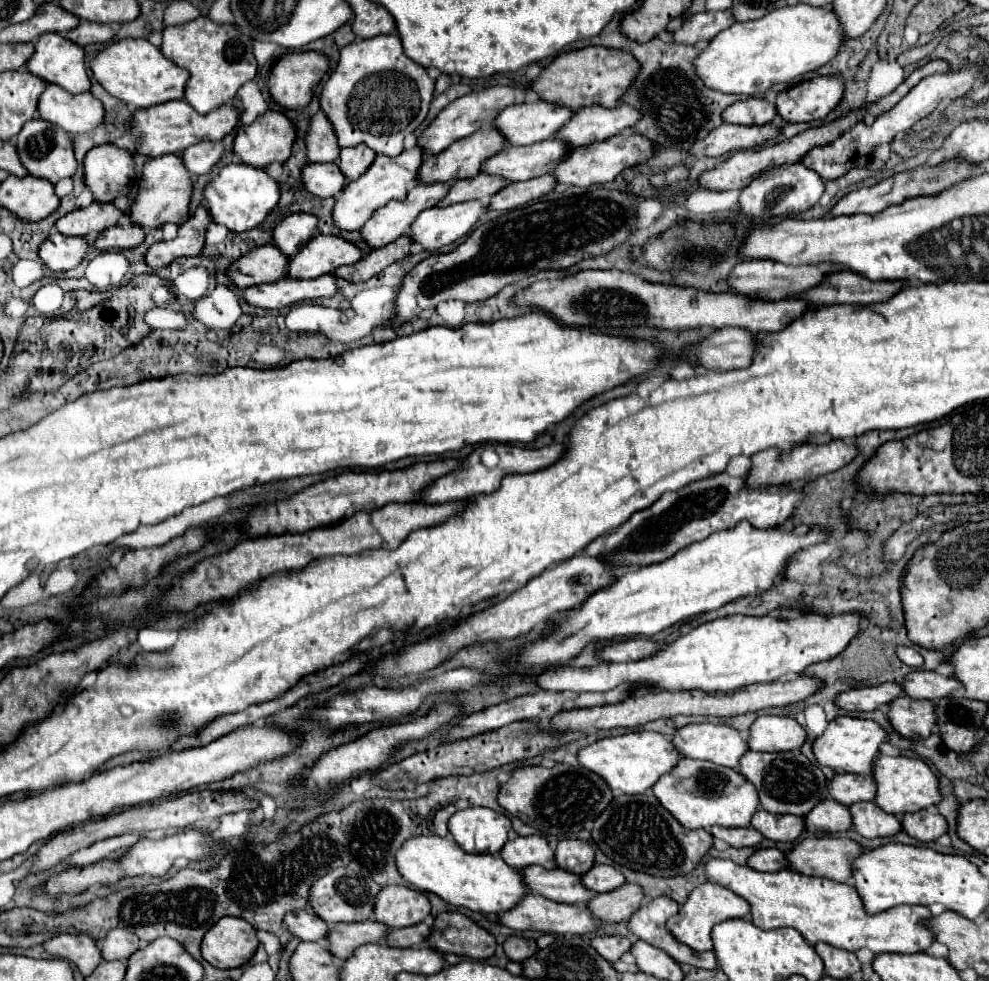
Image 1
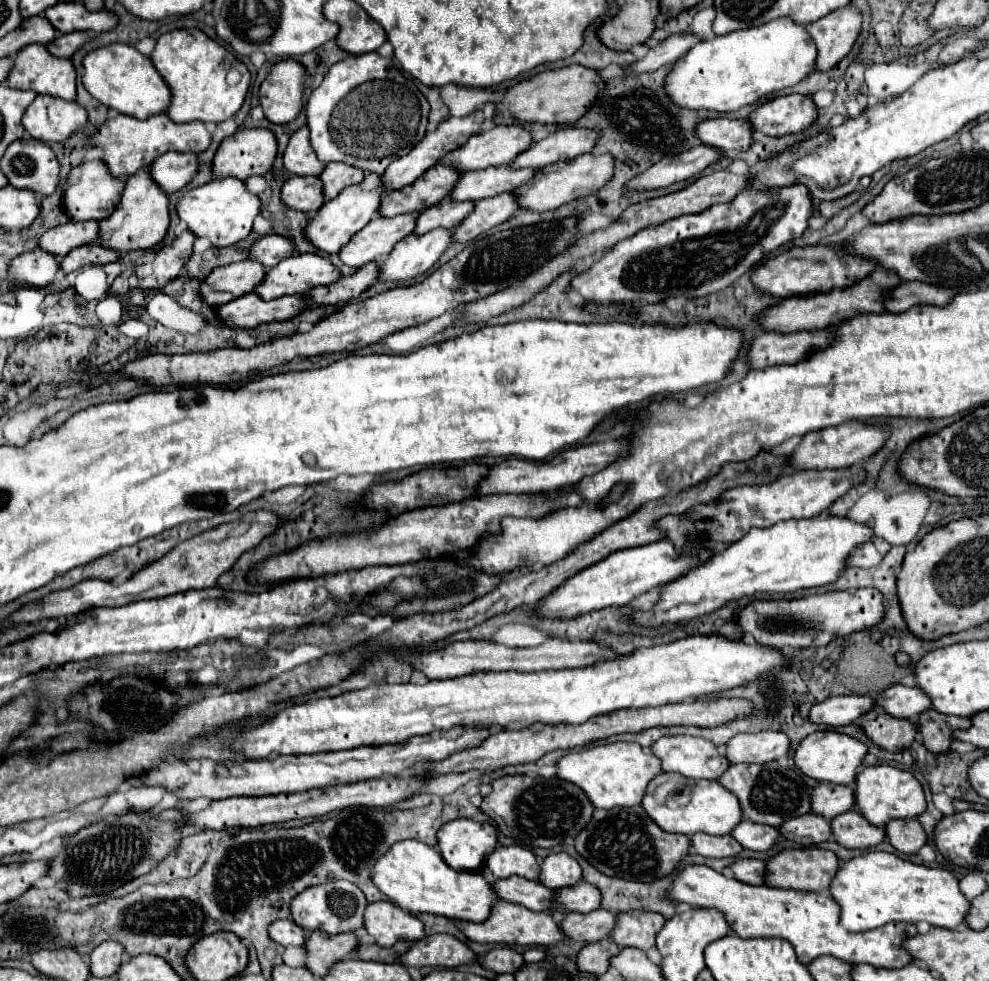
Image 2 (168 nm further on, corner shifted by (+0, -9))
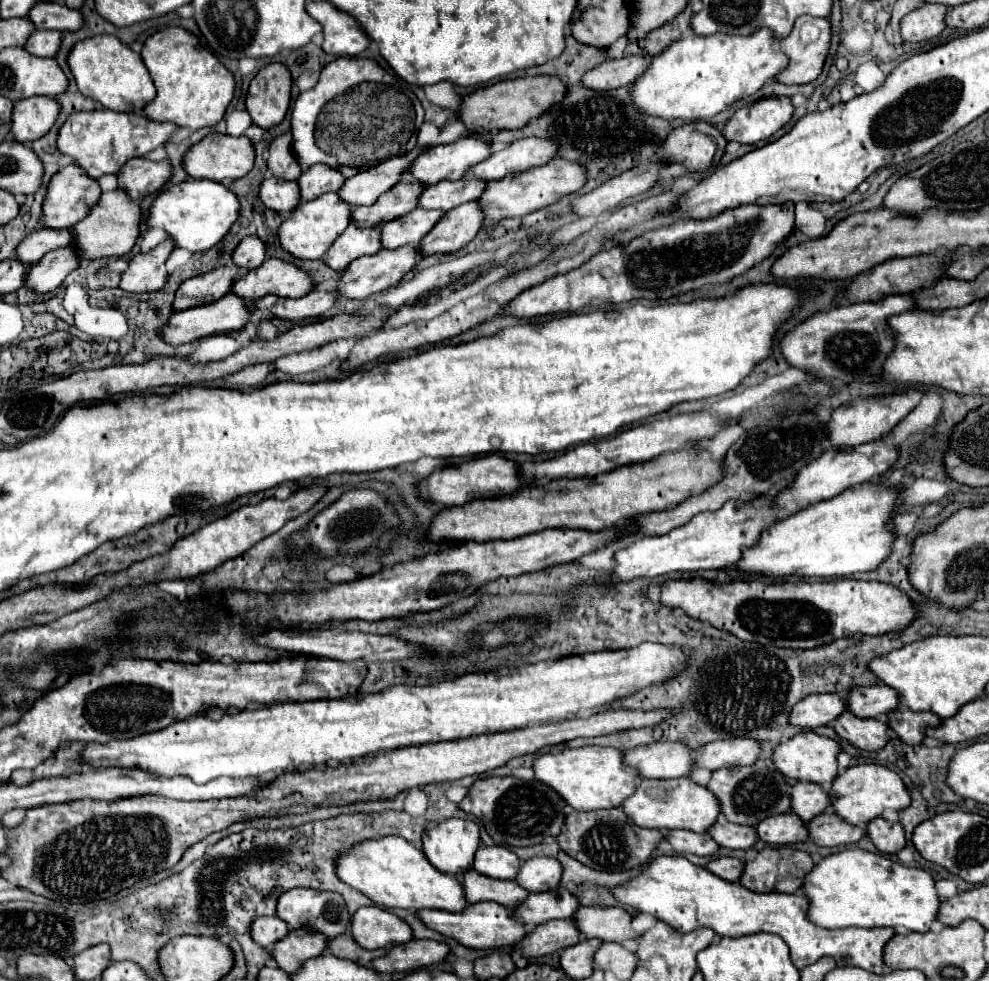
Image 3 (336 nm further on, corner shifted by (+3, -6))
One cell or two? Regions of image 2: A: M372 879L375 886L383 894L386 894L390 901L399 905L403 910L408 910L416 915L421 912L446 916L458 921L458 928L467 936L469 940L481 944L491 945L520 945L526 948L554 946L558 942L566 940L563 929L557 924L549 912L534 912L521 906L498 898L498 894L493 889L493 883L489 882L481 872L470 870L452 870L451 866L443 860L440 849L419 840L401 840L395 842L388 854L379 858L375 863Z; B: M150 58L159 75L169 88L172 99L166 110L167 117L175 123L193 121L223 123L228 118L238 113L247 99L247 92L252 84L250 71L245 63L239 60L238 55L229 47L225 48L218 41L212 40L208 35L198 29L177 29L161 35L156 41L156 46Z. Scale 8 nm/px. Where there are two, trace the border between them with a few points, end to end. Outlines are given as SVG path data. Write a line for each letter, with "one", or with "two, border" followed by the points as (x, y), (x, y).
A: two, border (499, 900), (492, 906), (490, 913), (483, 921), (458, 921)
B: one

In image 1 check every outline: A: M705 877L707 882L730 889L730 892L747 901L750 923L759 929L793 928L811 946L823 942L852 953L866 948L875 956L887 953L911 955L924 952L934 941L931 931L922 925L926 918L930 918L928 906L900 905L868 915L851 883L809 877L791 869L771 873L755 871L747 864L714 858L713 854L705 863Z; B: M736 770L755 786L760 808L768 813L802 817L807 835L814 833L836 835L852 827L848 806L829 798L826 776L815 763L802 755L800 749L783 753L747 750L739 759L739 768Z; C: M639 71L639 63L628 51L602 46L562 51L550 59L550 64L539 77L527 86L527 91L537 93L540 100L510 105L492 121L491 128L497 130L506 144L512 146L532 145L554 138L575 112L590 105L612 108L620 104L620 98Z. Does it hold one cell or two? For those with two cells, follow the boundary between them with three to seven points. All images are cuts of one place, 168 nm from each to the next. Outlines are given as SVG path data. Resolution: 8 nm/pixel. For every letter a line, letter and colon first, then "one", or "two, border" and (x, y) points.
A: one
B: two, border (828, 797), (819, 801), (802, 818)
C: two, border (540, 100), (547, 100), (554, 104), (566, 106), (573, 114)

